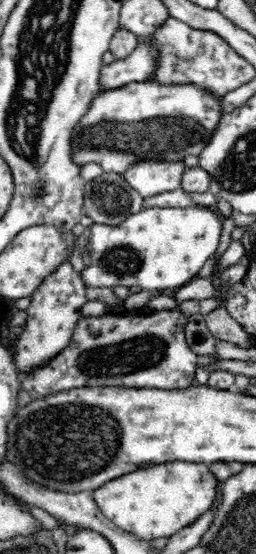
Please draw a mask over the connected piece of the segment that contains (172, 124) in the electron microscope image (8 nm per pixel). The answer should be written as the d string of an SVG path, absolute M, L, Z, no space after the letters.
M132 82L126 84L124 87L108 90L102 92L100 95L96 96L90 104L88 112L84 115L84 118L78 122L78 126L74 128L74 140L72 140L72 163L80 165L80 168L88 162L96 162L100 164L104 173L116 173L122 174L132 163L141 160L162 160L162 161L183 161L186 156L196 156L204 150L204 147L208 142L210 142L211 136L214 134L220 118L222 118L222 99L214 97L206 88L199 88L194 84L159 84L158 82Z

